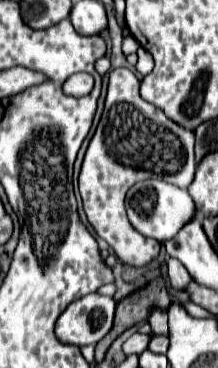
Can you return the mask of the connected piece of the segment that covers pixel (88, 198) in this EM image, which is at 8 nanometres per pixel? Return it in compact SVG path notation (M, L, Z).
M115 68L109 74L105 110L89 142L79 174L79 194L89 224L115 250L115 256L135 268L159 258L161 244L141 236L125 214L127 190L149 178L165 180L187 188L195 174L195 132L169 120L163 110L145 102L139 94L139 80L129 68Z

